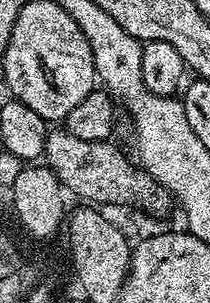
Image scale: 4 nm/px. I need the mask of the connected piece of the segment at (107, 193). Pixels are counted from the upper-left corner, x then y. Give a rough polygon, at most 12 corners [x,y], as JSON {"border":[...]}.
{"border":[[48,133],[43,158],[63,188],[95,206],[157,220],[175,206],[112,141]]}

